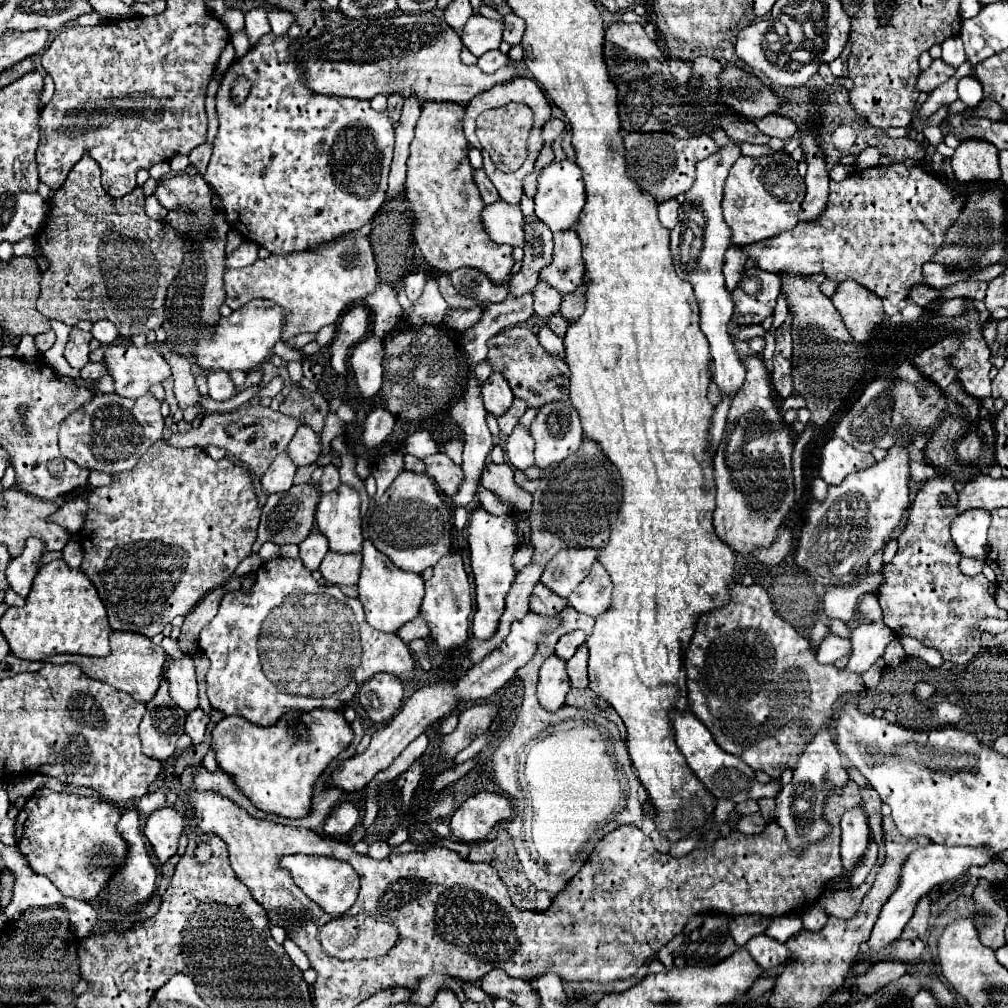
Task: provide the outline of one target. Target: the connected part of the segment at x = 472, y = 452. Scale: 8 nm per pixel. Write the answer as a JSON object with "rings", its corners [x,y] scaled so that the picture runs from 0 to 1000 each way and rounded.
{"rings":[[[469,364],[467,370],[465,370],[465,384],[463,384],[461,394],[459,394],[453,402],[449,402],[449,406],[447,406],[447,416],[461,428],[461,447],[459,447],[459,459],[457,459],[457,463],[459,463],[459,469],[461,469],[461,473],[463,473],[463,475],[459,477],[457,485],[453,487],[453,491],[447,493],[447,499],[449,499],[451,503],[455,503],[455,501],[467,501],[467,499],[471,497],[471,487],[473,487],[473,483],[475,483],[477,467],[479,467],[481,457],[483,457],[483,453],[485,453],[485,449],[487,449],[487,445],[489,445],[489,432],[487,432],[485,426],[483,426],[481,412],[483,412],[483,408],[481,408],[481,404],[479,404],[477,378],[471,374],[471,364]]]}

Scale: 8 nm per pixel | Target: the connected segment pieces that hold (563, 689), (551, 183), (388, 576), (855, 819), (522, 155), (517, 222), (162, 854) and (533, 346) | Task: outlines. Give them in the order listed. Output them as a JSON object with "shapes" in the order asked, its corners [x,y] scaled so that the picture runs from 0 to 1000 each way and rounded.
{"shapes":[[[[545,650],[537,660],[533,676],[533,691],[537,701],[543,705],[553,705],[555,701],[559,701],[564,684],[566,680],[563,676],[561,656],[555,654],[553,650]]],[[[557,160],[547,162],[539,172],[535,174],[535,186],[531,193],[531,213],[545,223],[549,231],[553,229],[564,229],[574,221],[574,211],[580,203],[580,184],[578,184],[578,172],[572,162],[568,160]]],[[[368,537],[360,539],[358,551],[360,551],[360,561],[354,582],[356,582],[356,596],[362,602],[364,618],[380,628],[394,628],[396,622],[416,612],[418,596],[422,590],[422,576],[414,568],[406,568],[392,563],[388,555],[384,555],[384,551],[380,551],[370,543]]],[[[854,801],[840,805],[834,811],[834,852],[838,864],[844,864],[848,856],[860,844],[864,826],[860,820],[860,811]]],[[[505,102],[493,108],[485,108],[473,116],[473,136],[479,148],[487,154],[489,162],[497,170],[513,170],[523,158],[523,138],[529,126],[529,110],[519,102]]],[[[503,199],[483,203],[479,207],[479,221],[491,241],[503,241],[509,245],[521,243],[521,213],[515,203]]],[[[162,801],[148,809],[144,816],[144,830],[154,842],[154,848],[160,856],[164,856],[168,850],[176,846],[178,830],[182,826],[182,811],[170,803]]],[[[509,324],[493,330],[491,334],[485,336],[485,352],[483,356],[487,358],[491,368],[497,368],[513,396],[519,396],[523,404],[537,406],[539,402],[547,398],[561,398],[564,396],[564,374],[566,366],[563,364],[561,350],[547,352],[539,346],[535,340],[533,332],[525,328],[523,324]]]]}

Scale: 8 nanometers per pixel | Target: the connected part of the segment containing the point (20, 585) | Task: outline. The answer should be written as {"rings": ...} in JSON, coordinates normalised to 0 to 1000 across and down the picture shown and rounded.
{"rings":[[[35,533],[35,535],[27,535],[25,547],[19,553],[11,555],[11,559],[7,563],[7,576],[9,576],[9,582],[15,588],[19,588],[21,592],[29,590],[31,576],[37,570],[43,549],[45,549],[43,537]]]}

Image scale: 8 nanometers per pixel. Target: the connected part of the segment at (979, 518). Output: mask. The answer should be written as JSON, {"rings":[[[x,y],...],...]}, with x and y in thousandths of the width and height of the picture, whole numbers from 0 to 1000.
{"rings":[[[961,505],[951,509],[943,521],[943,533],[955,553],[979,553],[979,525],[983,509],[975,505]]]}

